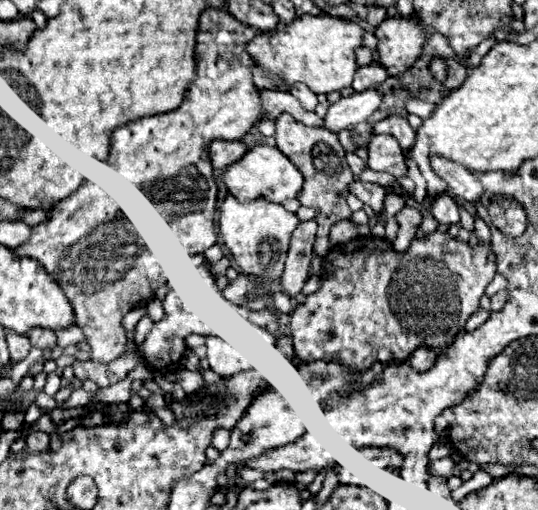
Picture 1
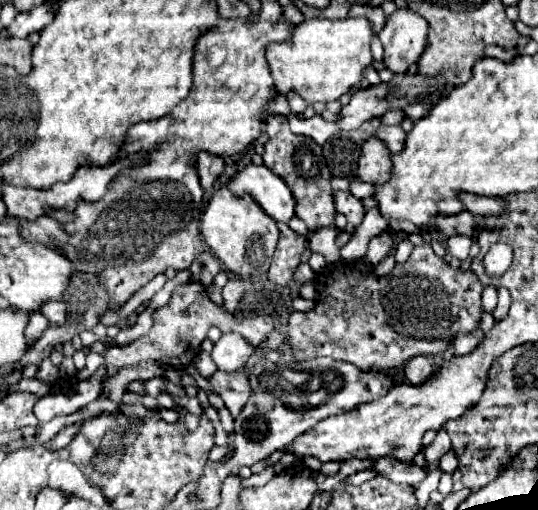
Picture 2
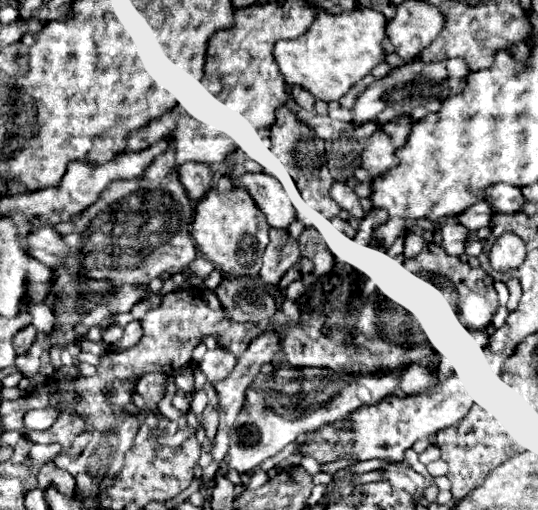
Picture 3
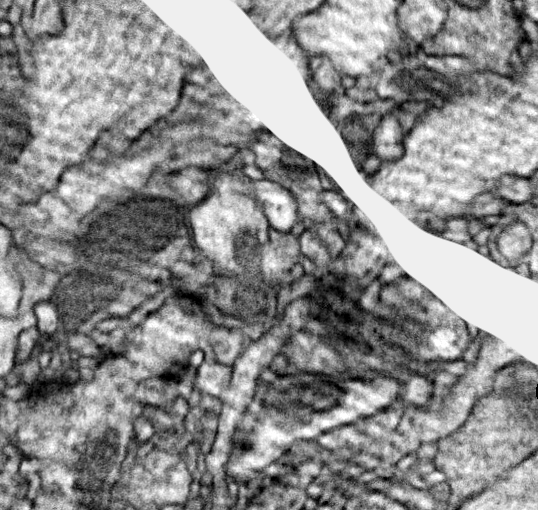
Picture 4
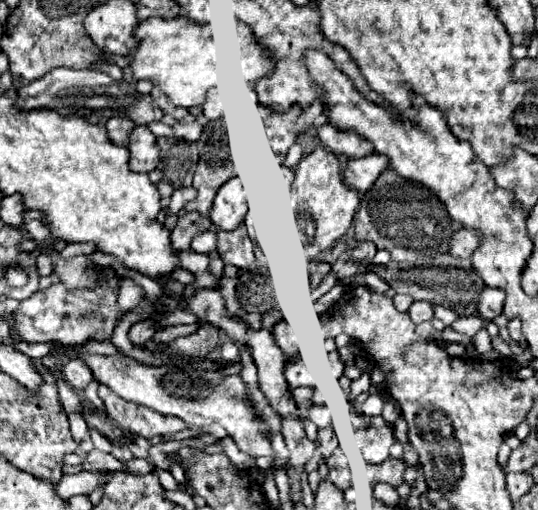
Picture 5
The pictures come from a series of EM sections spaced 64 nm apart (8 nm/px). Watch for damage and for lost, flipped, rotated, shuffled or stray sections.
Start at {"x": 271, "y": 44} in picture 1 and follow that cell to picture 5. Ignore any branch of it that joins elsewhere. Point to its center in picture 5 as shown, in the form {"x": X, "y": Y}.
{"x": 186, "y": 60}

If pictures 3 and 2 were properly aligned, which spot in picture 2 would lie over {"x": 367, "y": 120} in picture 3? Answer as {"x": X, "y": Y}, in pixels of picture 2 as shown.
{"x": 364, "y": 123}

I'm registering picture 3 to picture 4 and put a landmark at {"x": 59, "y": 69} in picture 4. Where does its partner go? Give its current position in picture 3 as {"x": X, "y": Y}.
{"x": 67, "y": 57}

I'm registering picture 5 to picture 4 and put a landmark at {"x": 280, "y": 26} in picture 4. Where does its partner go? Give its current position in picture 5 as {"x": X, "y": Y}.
{"x": 295, "y": 54}

